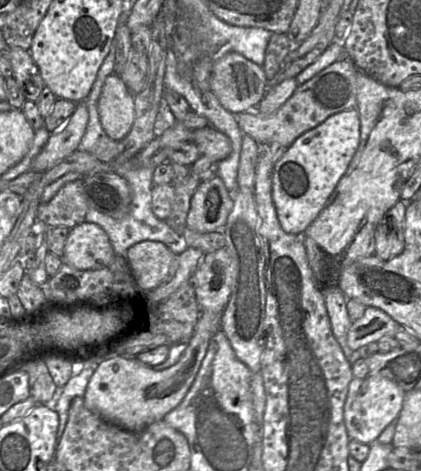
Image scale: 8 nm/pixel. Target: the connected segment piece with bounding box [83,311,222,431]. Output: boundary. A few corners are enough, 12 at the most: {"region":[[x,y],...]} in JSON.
{"region":[[203,311],[178,362],[134,356],[93,369],[85,407],[141,431],[177,407],[222,313]]}

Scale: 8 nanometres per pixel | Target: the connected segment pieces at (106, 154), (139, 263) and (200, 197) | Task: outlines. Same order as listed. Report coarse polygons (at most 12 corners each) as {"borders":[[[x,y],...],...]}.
{"borders":[[[114,39],[86,98],[88,124],[78,150],[111,162],[123,145],[101,126],[98,100],[115,70]],[[158,241],[126,253],[144,293],[169,281],[178,255]],[[219,176],[191,198],[187,228],[224,233],[233,206]]]}

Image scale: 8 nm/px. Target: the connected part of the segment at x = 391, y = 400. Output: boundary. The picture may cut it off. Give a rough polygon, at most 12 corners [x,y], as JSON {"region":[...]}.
{"region":[[377,375],[353,378],[350,440],[372,445],[396,422],[405,393]]}

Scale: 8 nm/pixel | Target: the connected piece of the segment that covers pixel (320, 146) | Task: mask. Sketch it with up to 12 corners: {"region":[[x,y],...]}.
{"region":[[356,108],[308,130],[274,164],[282,229],[303,234],[360,143]]}

